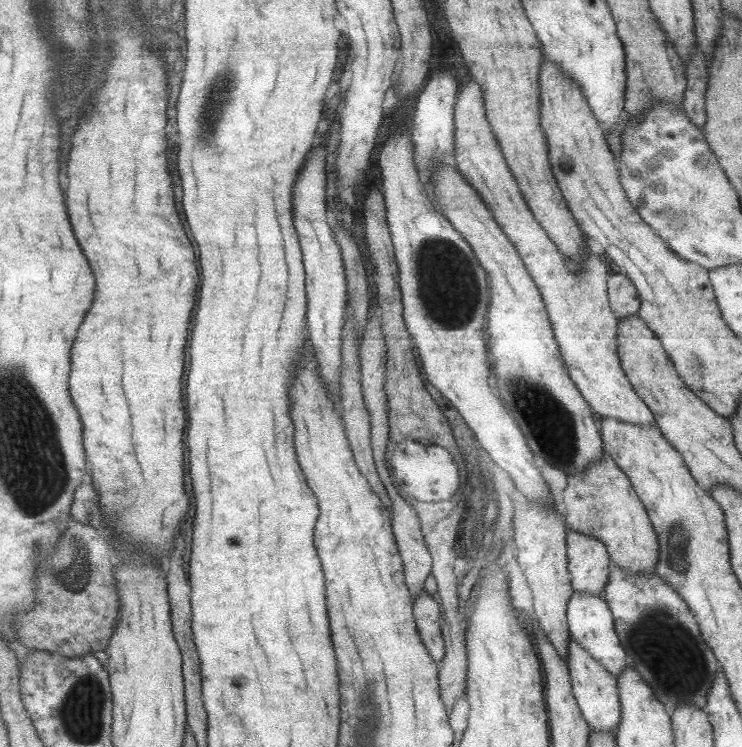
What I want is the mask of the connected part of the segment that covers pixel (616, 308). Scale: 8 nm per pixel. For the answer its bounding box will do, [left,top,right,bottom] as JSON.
[607,272,641,319]

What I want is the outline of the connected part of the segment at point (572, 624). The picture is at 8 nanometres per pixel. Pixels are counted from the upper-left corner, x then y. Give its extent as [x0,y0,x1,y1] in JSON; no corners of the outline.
[567,591,631,679]

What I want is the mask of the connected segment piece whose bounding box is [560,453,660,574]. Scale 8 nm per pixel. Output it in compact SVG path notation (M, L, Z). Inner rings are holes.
M605 453L602 460L592 462L584 472L568 474L567 486L562 490L562 504L564 508L560 508L560 514L567 532L580 532L604 542L612 565L632 574L654 574L660 556L658 535L629 476L618 468L612 456Z

